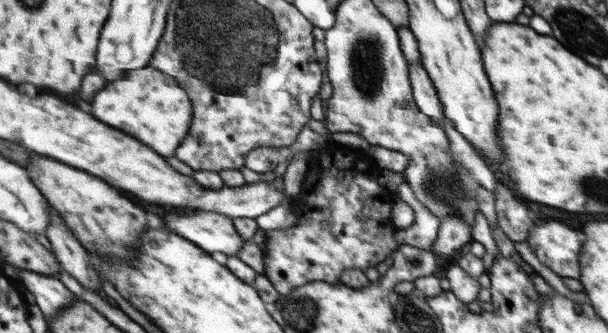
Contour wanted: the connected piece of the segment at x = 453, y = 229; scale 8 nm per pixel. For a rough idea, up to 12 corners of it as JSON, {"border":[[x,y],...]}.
{"border":[[464,217],[441,219],[431,252],[451,257],[471,242]]}

